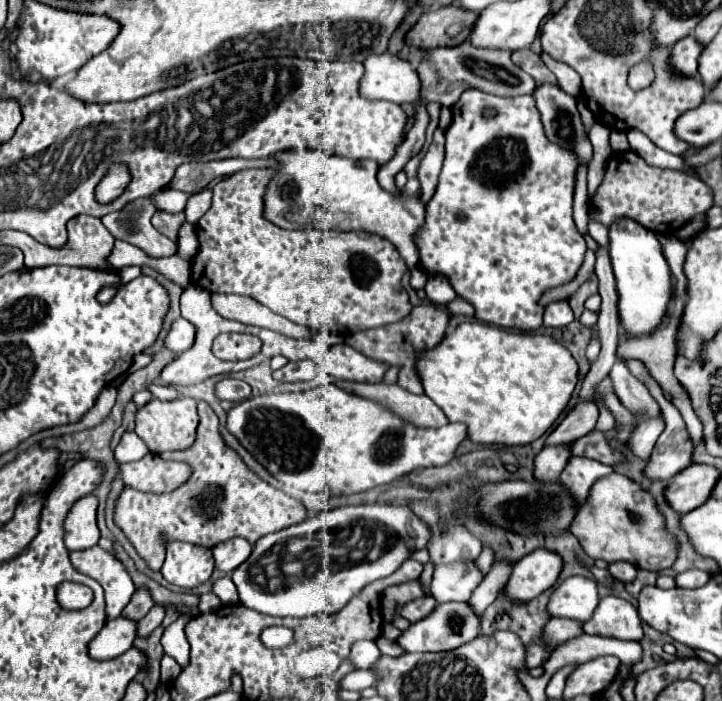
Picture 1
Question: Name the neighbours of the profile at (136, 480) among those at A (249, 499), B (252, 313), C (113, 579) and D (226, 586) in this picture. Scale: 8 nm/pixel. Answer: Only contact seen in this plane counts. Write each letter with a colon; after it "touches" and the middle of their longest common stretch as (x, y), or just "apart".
A: touches (173, 488)
B: apart
C: apart
D: apart

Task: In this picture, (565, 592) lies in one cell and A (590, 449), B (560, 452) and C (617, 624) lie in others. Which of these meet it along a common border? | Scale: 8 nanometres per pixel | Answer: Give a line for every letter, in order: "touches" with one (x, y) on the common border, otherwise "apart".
A: apart
B: apart
C: touches (593, 612)

